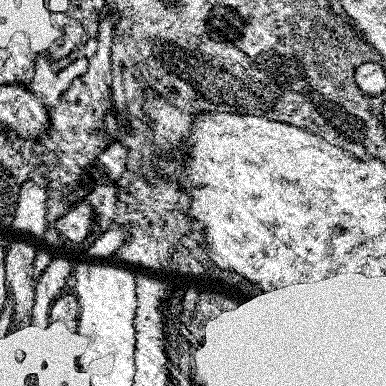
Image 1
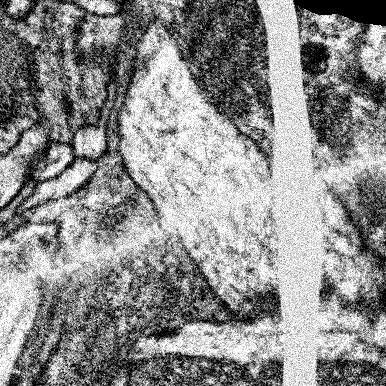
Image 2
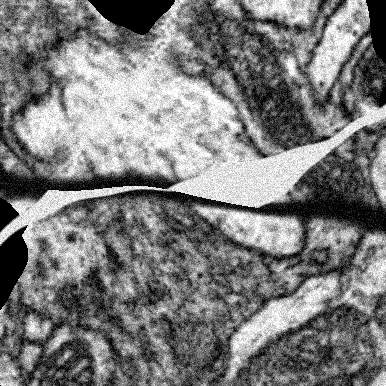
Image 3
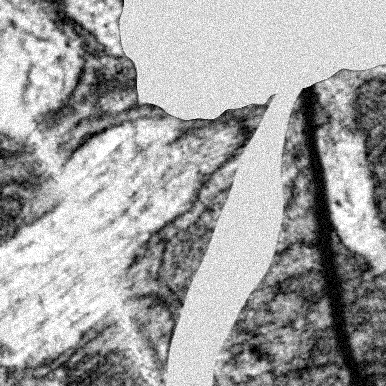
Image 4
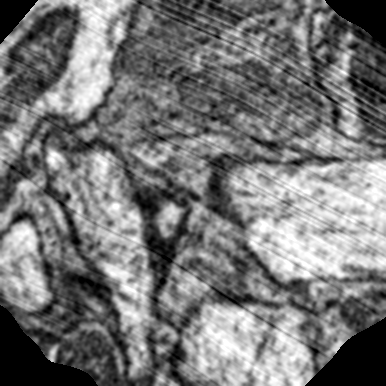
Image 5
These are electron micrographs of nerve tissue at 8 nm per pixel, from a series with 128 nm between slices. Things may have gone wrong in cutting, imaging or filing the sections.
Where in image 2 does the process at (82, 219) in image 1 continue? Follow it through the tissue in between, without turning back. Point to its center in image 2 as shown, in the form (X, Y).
(57, 157)

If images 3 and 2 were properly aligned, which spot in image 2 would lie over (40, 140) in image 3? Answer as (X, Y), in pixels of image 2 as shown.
(81, 66)

